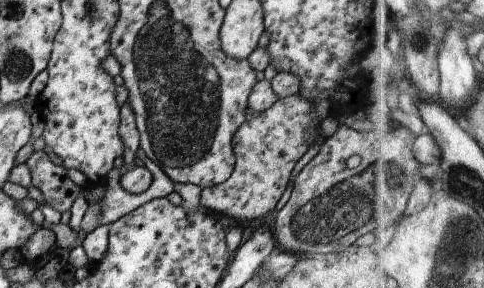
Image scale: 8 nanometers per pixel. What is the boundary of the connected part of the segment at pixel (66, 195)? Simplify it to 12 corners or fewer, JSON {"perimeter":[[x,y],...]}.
{"perimeter":[[43,151],[26,164],[45,203],[69,211],[82,188]]}

